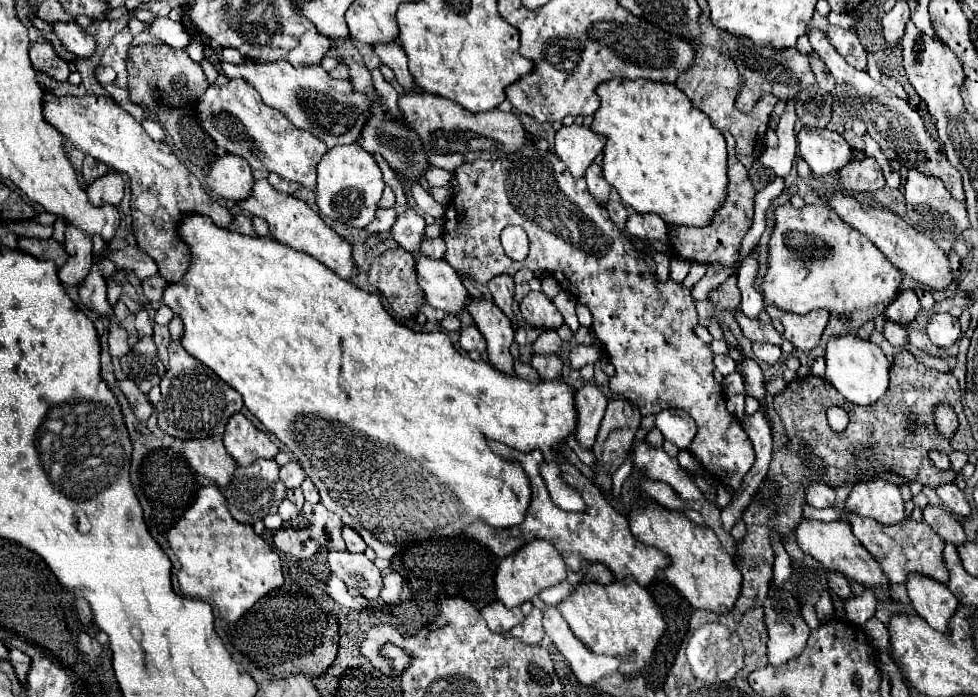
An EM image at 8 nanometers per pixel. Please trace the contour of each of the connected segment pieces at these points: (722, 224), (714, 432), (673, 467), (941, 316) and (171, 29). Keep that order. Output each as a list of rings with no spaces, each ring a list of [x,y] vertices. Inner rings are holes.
[[[724,134],[728,144],[728,188],[726,188],[726,200],[724,204],[714,212],[708,226],[702,228],[684,228],[668,224],[668,246],[672,256],[678,256],[688,262],[700,262],[700,264],[720,264],[724,268],[732,268],[738,262],[742,238],[752,226],[754,216],[754,194],[748,180],[748,170],[740,164],[736,150],[734,150],[734,138],[730,134]]]
[[[534,140],[526,142],[506,158],[464,162],[454,170],[454,178],[458,180],[458,192],[452,194],[452,200],[446,206],[444,214],[444,260],[462,278],[468,278],[476,284],[486,284],[498,274],[514,276],[520,268],[548,270],[564,292],[568,292],[576,302],[588,306],[588,310],[592,312],[592,330],[602,342],[608,360],[616,368],[616,374],[608,382],[612,394],[626,398],[640,410],[642,416],[656,416],[664,408],[686,410],[698,426],[698,432],[688,450],[704,466],[704,470],[708,470],[714,478],[736,492],[742,486],[744,476],[754,466],[756,454],[740,422],[726,410],[722,386],[716,384],[712,376],[714,354],[710,350],[710,344],[704,344],[694,332],[694,328],[698,326],[698,316],[690,292],[674,280],[668,280],[664,284],[658,282],[652,258],[644,252],[640,254],[632,246],[632,242],[620,234],[620,230],[610,222],[606,208],[598,206],[590,198],[586,180],[572,178],[564,162],[554,152],[540,152]],[[508,224],[518,224],[528,234],[530,254],[522,262],[508,260],[502,250],[500,230]]]
[[[640,442],[634,448],[634,466],[642,468],[646,476],[654,480],[668,482],[682,498],[700,500],[700,488],[684,474],[678,460],[672,460],[662,448],[650,448],[646,442]]]
[[[938,312],[938,314],[930,316],[928,326],[926,326],[926,334],[932,340],[932,344],[936,344],[940,348],[948,348],[958,340],[960,324],[948,312]]]
[[[168,16],[166,18],[158,18],[156,22],[152,22],[146,28],[146,32],[152,34],[156,40],[160,40],[164,44],[170,44],[172,48],[186,48],[188,42],[190,42],[190,36],[184,30],[184,26],[180,22],[170,20]]]

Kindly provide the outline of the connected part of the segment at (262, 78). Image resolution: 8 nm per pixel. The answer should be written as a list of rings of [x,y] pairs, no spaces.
[[[222,62],[222,72],[228,78],[252,80],[254,88],[260,92],[266,106],[280,110],[296,128],[310,130],[314,136],[322,138],[328,148],[338,144],[354,144],[362,136],[362,130],[370,118],[372,102],[364,92],[354,90],[352,80],[334,80],[322,66],[312,68],[292,68],[288,62],[246,62],[234,66]]]

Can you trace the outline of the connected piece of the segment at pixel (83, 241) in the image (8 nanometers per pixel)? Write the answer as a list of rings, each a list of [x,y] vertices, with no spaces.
[[[66,226],[66,252],[70,256],[68,264],[60,270],[60,280],[64,286],[80,288],[84,278],[92,268],[92,238],[82,234],[82,230],[74,226]]]

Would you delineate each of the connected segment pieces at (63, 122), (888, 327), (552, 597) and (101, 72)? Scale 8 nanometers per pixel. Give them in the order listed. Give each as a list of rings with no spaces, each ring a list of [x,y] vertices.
[[[44,90],[44,118],[56,126],[78,150],[110,166],[116,172],[126,172],[132,184],[132,232],[138,248],[144,250],[156,264],[166,282],[180,280],[188,266],[188,250],[176,236],[176,224],[182,214],[206,214],[216,226],[228,228],[232,214],[220,206],[200,186],[198,178],[186,170],[166,142],[152,140],[144,128],[124,110],[114,98],[106,96],[56,96]]]
[[[886,322],[884,324],[884,338],[892,344],[892,346],[906,346],[906,330],[898,324],[892,324],[892,322]]]
[[[560,582],[558,586],[552,586],[552,588],[542,590],[538,596],[540,596],[540,600],[546,602],[548,606],[556,606],[562,598],[566,598],[566,596],[570,594],[570,590],[572,590],[572,584],[568,584],[568,582]]]
[[[98,66],[96,68],[96,80],[104,86],[104,84],[114,84],[114,80],[116,80],[116,72],[108,66],[108,68],[102,68],[102,66]]]

